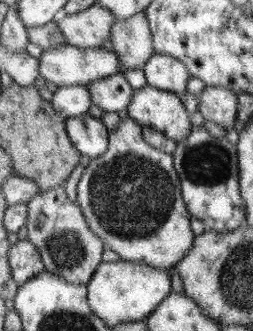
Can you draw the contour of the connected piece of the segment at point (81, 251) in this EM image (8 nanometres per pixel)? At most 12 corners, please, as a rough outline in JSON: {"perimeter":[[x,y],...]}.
{"perimeter":[[61,185],[26,203],[45,270],[87,284],[105,247]]}

